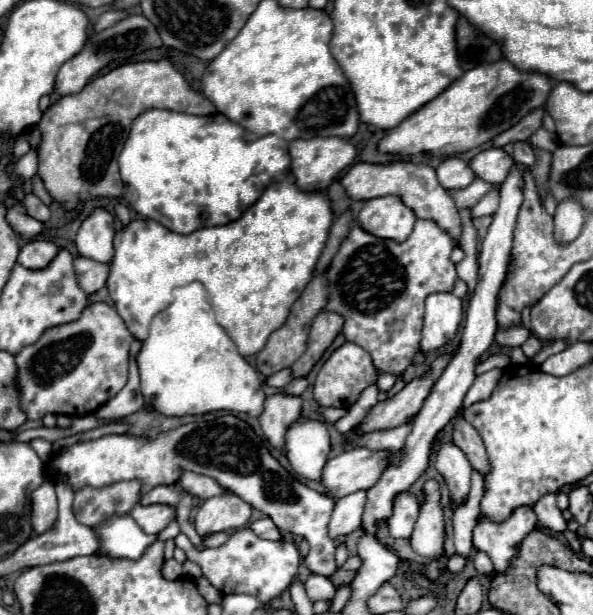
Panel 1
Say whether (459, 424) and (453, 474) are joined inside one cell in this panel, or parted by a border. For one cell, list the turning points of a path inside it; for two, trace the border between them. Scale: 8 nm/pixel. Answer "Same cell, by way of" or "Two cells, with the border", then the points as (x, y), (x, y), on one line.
Two cells, with the border (452, 441), (462, 450), (462, 453), (466, 455), (473, 470)

